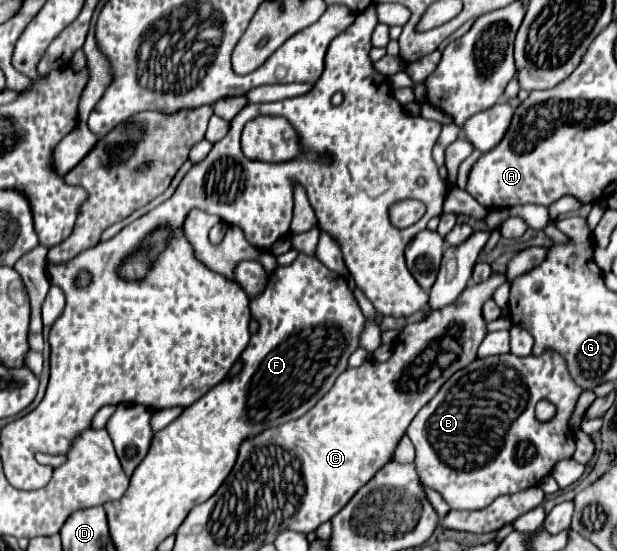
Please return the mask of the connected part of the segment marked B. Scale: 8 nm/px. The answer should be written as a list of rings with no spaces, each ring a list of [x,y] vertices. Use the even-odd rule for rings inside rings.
[[[552,352],[542,356],[488,356],[476,358],[466,368],[458,370],[440,392],[416,414],[412,424],[406,430],[406,436],[416,448],[416,472],[420,482],[428,488],[440,492],[444,502],[452,510],[484,510],[498,496],[518,494],[532,486],[538,486],[544,476],[548,476],[556,462],[570,458],[574,454],[574,434],[568,426],[568,418],[576,406],[582,388],[578,388],[564,360]],[[538,400],[550,400],[556,406],[556,416],[548,422],[540,422],[534,416],[534,406]]]

